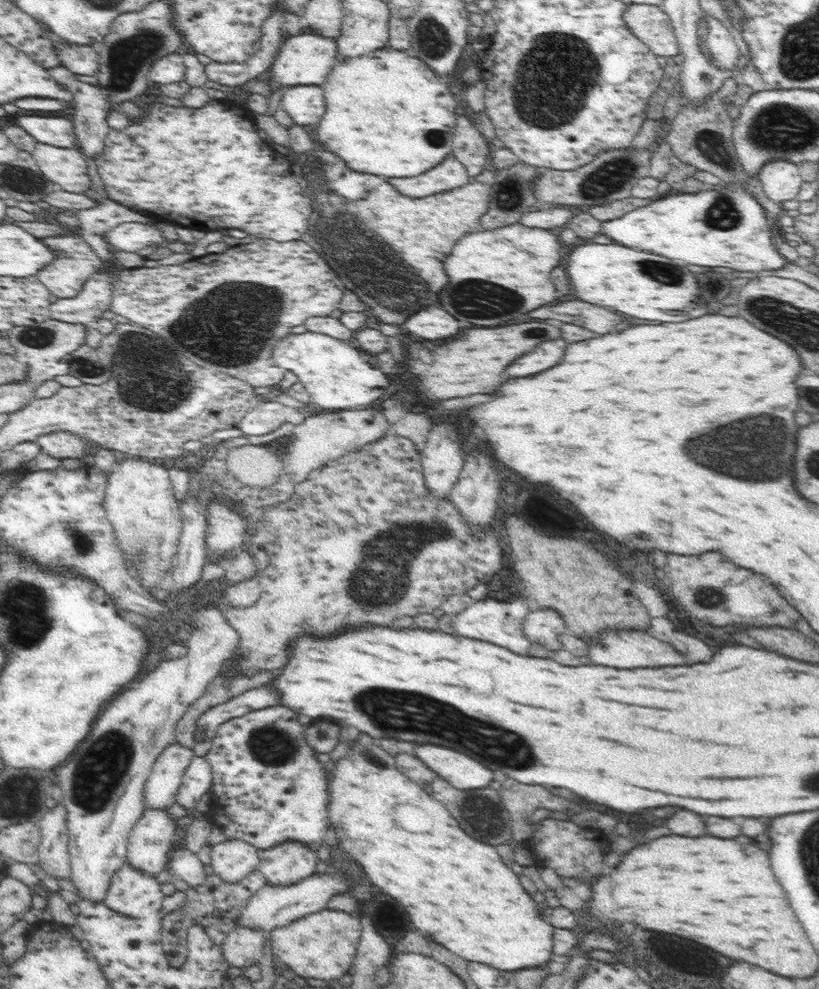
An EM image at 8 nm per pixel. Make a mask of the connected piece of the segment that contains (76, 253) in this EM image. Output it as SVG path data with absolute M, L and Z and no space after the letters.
M62 210L54 216L58 225L64 227L67 232L65 235L44 237L44 244L53 250L54 258L52 262L45 264L36 274L36 278L45 284L50 295L58 298L70 298L77 296L92 274L103 268L104 262L96 255L96 252L84 241L81 235L81 223L75 210Z

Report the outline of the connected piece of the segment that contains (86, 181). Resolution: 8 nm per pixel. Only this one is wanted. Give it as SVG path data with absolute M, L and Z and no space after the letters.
M36 143L32 157L45 178L70 193L85 193L92 186L87 162L77 148L57 148L56 145Z

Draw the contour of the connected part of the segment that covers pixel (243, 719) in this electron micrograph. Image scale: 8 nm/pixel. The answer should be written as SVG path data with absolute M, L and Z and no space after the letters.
M276 706L276 708L266 708L262 710L252 710L252 712L246 712L244 716L239 716L226 722L223 722L218 726L216 734L211 742L211 746L206 754L205 759L210 763L212 768L212 790L213 798L215 801L224 807L224 816L228 818L228 824L224 824L222 828L222 834L224 838L230 840L243 840L248 844L252 844L259 850L266 850L280 844L280 842L288 842L293 840L299 842L312 850L318 850L320 844L324 841L324 836L328 832L329 820L328 820L328 803L329 803L329 792L327 791L327 778L326 770L323 769L323 764L316 760L315 750L306 742L304 738L305 727L304 719L298 714L294 714L292 710L284 708L284 706Z

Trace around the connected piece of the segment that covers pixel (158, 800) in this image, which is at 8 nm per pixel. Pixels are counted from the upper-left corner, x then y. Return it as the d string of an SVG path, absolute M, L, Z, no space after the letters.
M178 742L164 748L143 788L146 808L160 810L175 803L184 774L194 756L193 749L182 747Z

